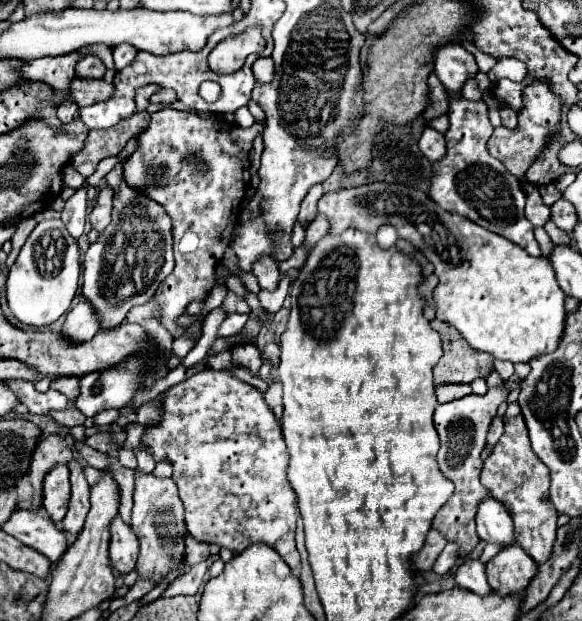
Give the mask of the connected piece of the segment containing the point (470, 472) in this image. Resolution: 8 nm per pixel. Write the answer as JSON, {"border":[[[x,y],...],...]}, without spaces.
{"border":[[[508,386],[506,388],[490,388],[484,396],[464,396],[454,402],[438,404],[434,412],[434,426],[440,436],[440,450],[438,450],[438,466],[442,476],[454,482],[454,494],[450,500],[438,510],[438,514],[432,520],[432,528],[438,530],[442,536],[446,536],[448,542],[458,544],[458,554],[466,558],[472,554],[472,550],[478,546],[480,538],[476,534],[476,510],[478,504],[490,496],[490,492],[480,484],[480,470],[482,470],[482,450],[486,446],[486,434],[492,418],[496,416],[498,406],[508,398]]]}

